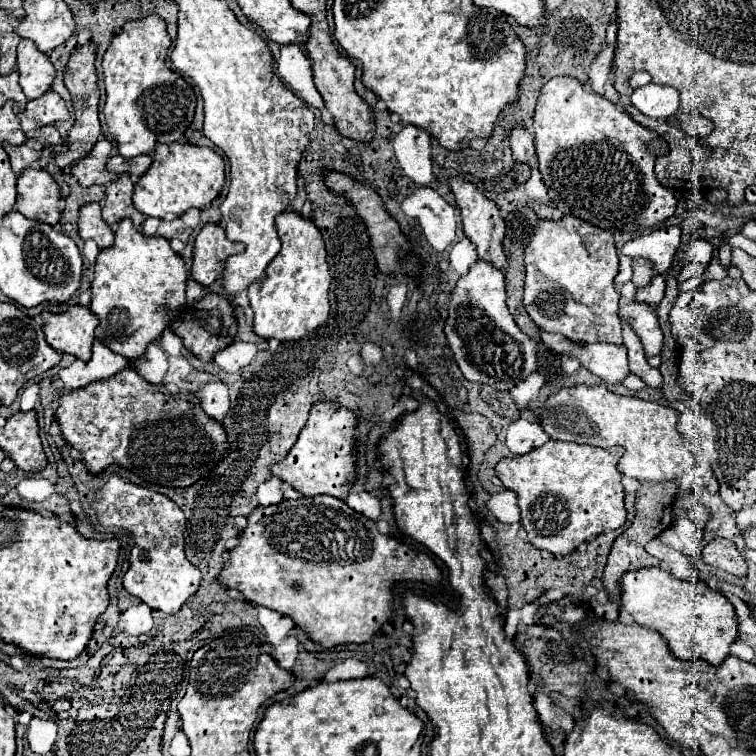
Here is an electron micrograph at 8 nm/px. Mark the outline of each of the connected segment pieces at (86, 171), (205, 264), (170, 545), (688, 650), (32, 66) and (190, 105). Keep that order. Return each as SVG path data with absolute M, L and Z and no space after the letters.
M98 141L94 145L94 149L88 153L88 157L82 157L80 161L76 161L76 165L70 167L70 173L78 179L78 183L82 187L90 187L90 185L106 185L116 181L116 173L110 173L106 169L106 161L110 157L112 145L110 141Z
M206 223L194 239L192 249L192 279L208 287L214 279L220 277L224 267L224 257L238 255L244 251L244 245L232 243L224 229L216 223Z
M112 473L108 481L94 491L92 511L96 513L98 523L106 527L130 529L134 537L130 569L124 575L124 589L130 595L142 599L152 609L172 615L190 595L198 591L202 579L200 571L184 555L186 519L182 509L170 497L130 483L120 473Z
M648 567L626 573L622 579L622 609L642 627L658 631L670 651L684 661L704 659L712 665L724 663L730 645L738 639L738 621L734 605L702 581L680 581L662 567Z
M22 39L18 45L18 73L24 95L28 99L38 99L50 89L56 69L48 55L40 53L32 41Z
M148 15L144 19L126 21L122 31L112 37L110 47L104 53L104 117L118 143L118 153L126 159L154 151L158 141L178 141L192 123L196 97L188 83L184 83L184 79L166 65L168 49L170 37L166 33L164 19Z

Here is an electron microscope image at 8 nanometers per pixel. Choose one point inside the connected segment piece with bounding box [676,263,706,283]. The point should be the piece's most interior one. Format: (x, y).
(694, 269)

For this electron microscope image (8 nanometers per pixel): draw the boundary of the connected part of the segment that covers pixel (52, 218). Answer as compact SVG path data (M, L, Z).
M24 169L16 181L16 211L26 219L42 223L58 223L60 219L60 191L56 181L44 169Z

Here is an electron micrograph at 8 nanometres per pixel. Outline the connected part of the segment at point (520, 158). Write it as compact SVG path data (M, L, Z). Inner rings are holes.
M516 125L516 127L512 129L510 147L512 147L514 159L516 159L518 163L524 163L524 165L530 165L530 167L532 167L532 159L536 157L536 153L534 153L534 143L532 143L530 131L528 131L524 125Z

